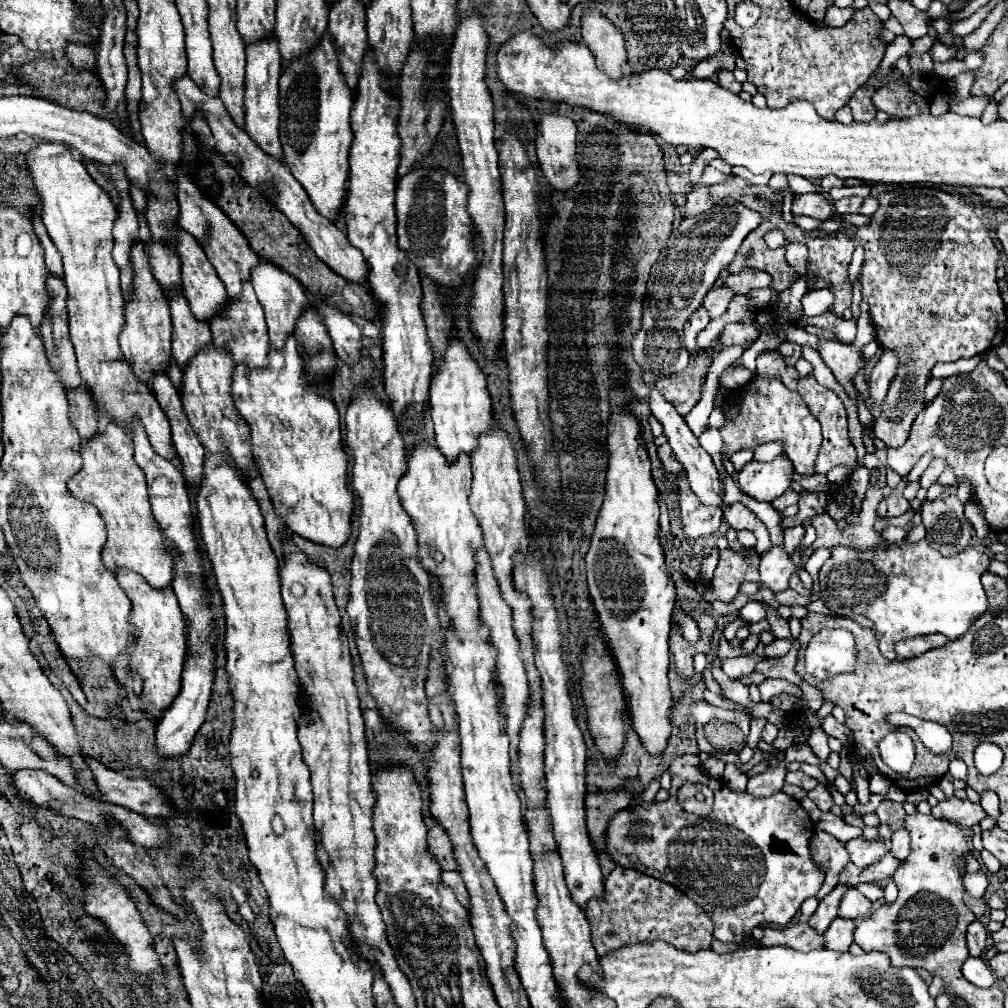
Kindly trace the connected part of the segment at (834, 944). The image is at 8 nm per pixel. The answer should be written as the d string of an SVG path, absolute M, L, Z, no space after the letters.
M836 917L824 933L824 947L844 953L844 951L848 951L848 947L854 941L852 933L854 933L854 921Z

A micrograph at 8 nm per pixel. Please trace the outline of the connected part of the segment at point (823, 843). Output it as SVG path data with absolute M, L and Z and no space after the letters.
M814 831L812 841L810 841L810 849L812 849L812 859L826 873L826 881L816 895L818 899L824 899L838 885L838 873L840 873L840 869L846 867L850 857L848 857L844 843L840 843L836 837L832 837L826 831Z

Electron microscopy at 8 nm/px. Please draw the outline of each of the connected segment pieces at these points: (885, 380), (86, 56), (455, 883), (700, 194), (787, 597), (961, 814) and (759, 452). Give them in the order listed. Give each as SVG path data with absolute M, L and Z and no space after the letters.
M886 349L880 357L880 361L876 363L876 367L872 369L870 373L870 393L872 393L872 399L874 403L882 403L888 389L890 389L890 383L894 381L896 377L896 371L900 367L900 357L898 357L898 351L896 349Z
M68 45L66 55L74 63L74 67L90 67L90 69L94 69L96 67L94 51L84 51L84 49L86 49L84 45Z
M452 871L452 873L442 873L442 881L448 885L448 887L452 887L454 889L454 893L456 893L456 897L458 897L458 901L464 905L464 907L468 907L470 909L470 893L468 893L468 889L466 889L466 883L464 883L464 879L462 879L462 875L458 873L458 871Z
M710 185L698 187L696 191L688 193L686 199L688 201L686 201L686 213L684 215L690 215L690 217L694 217L696 213L702 213L702 211L708 211L714 205L710 199Z
M788 587L786 591L782 591L782 593L774 593L774 597L776 597L776 601L778 601L780 605L788 605L788 607L792 607L792 605L808 605L808 603L810 603L808 597L796 593L796 591L790 589L790 587Z
M956 797L940 801L936 807L932 807L932 815L936 819L952 821L960 827L972 827L972 825L980 823L986 817L986 813L982 811L980 805L970 803L968 799L962 801L962 799L956 799Z
M770 443L770 445L760 445L754 449L754 459L758 461L770 461L774 459L776 455L780 455L782 449L780 449L780 443Z

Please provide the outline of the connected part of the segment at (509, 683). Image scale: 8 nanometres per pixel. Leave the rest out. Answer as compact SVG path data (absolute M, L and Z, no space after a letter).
M478 547L474 551L474 559L476 559L476 569L474 569L474 581L476 581L476 595L480 601L480 623L486 625L490 629L490 643L496 647L498 651L498 659L496 659L496 683L500 687L502 693L502 707L506 711L506 723L508 723L508 737L510 737L510 763L512 763L512 781L516 787L516 793L520 799L524 797L524 789L520 783L520 751L518 751L518 743L520 743L520 727L528 715L528 695L530 695L530 683L528 683L528 675L524 669L524 663L518 655L520 651L520 641L514 635L514 627L512 627L512 609L510 605L502 599L500 593L500 585L494 577L494 569L492 569L492 561L490 555L486 551L486 547Z

